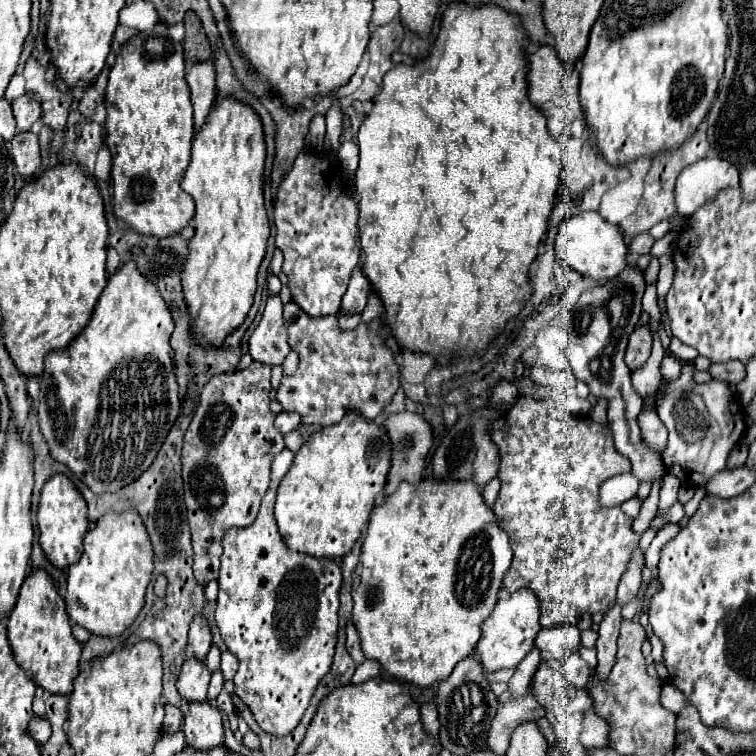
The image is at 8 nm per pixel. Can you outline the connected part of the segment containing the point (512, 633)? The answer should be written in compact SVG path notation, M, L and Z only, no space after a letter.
M518 590L510 598L500 598L492 616L482 624L482 636L476 644L476 660L484 672L496 672L502 668L514 668L534 648L534 638L540 630L538 600L528 590Z

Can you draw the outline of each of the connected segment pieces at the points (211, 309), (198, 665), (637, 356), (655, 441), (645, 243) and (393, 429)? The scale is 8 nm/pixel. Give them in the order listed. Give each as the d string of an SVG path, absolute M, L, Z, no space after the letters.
M234 98L216 100L206 124L202 126L202 130L194 134L192 162L182 180L184 192L188 192L196 202L196 214L194 214L194 236L188 242L188 258L182 266L180 278L182 278L184 302L188 302L188 312L194 320L192 340L200 346L210 344L222 348L228 334L232 334L246 320L248 310L254 304L256 274L266 254L266 240L270 236L270 226L262 196L264 160L266 160L264 132L258 114L250 106Z
M192 654L186 656L182 664L182 672L178 676L178 692L188 700L188 702L204 702L208 696L208 682L210 682L212 672L208 670L204 660L196 660Z
M638 326L628 342L628 350L626 350L626 364L630 366L630 370L640 368L652 350L652 332L650 326Z
M644 406L642 412L640 412L640 416L638 416L638 424L640 424L640 430L642 430L644 442L650 448L656 448L658 452L662 452L664 444L666 444L668 430L666 430L664 422L658 418L656 410L650 408L650 406Z
M644 232L642 236L632 238L628 250L630 250L632 256L640 256L640 254L648 254L650 248L652 248L652 244L654 244L654 238L652 238L648 232Z
M400 412L400 414L388 416L384 420L384 428L392 442L392 466L390 466L388 482L384 488L384 496L390 496L398 488L400 482L420 484L424 466L426 466L426 456L432 448L432 428L420 414L410 414L410 412Z

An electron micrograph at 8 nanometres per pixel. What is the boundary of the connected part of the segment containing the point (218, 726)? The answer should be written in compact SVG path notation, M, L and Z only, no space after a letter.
M210 702L188 704L188 714L182 722L186 744L196 750L208 750L224 742L222 714Z

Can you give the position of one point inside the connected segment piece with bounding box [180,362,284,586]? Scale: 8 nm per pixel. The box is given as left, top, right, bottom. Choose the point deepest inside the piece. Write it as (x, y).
(228, 449)

